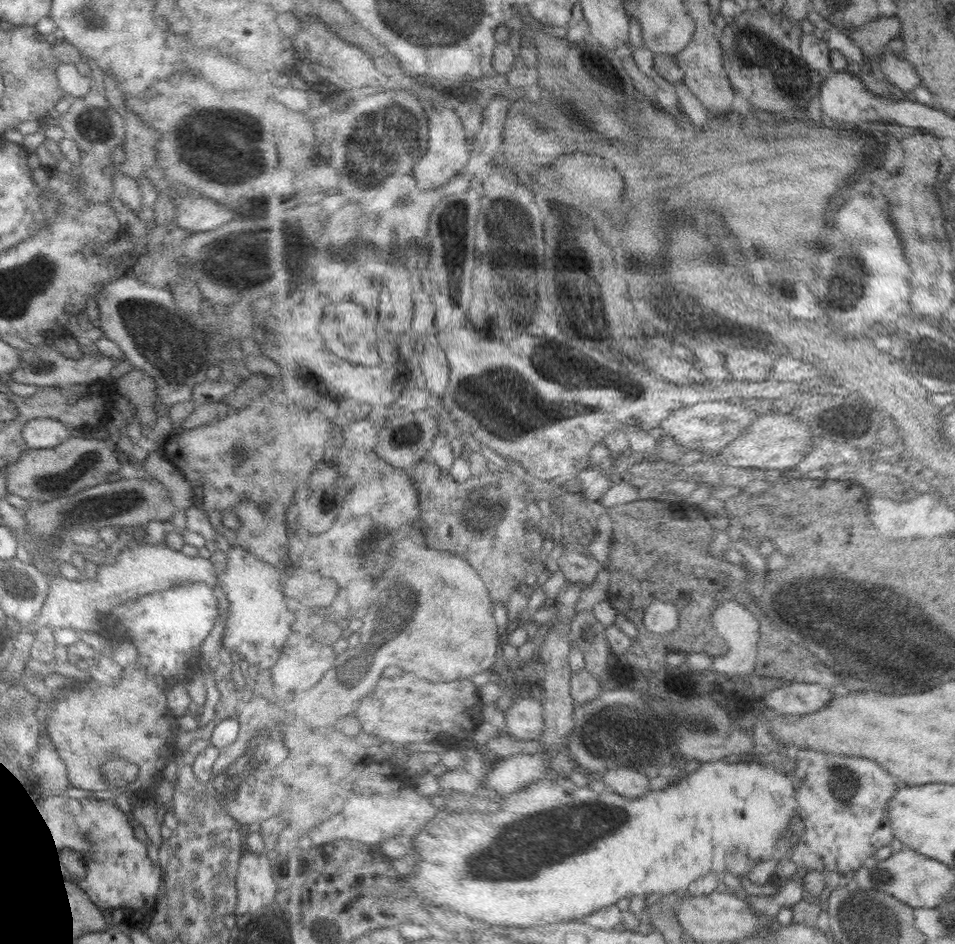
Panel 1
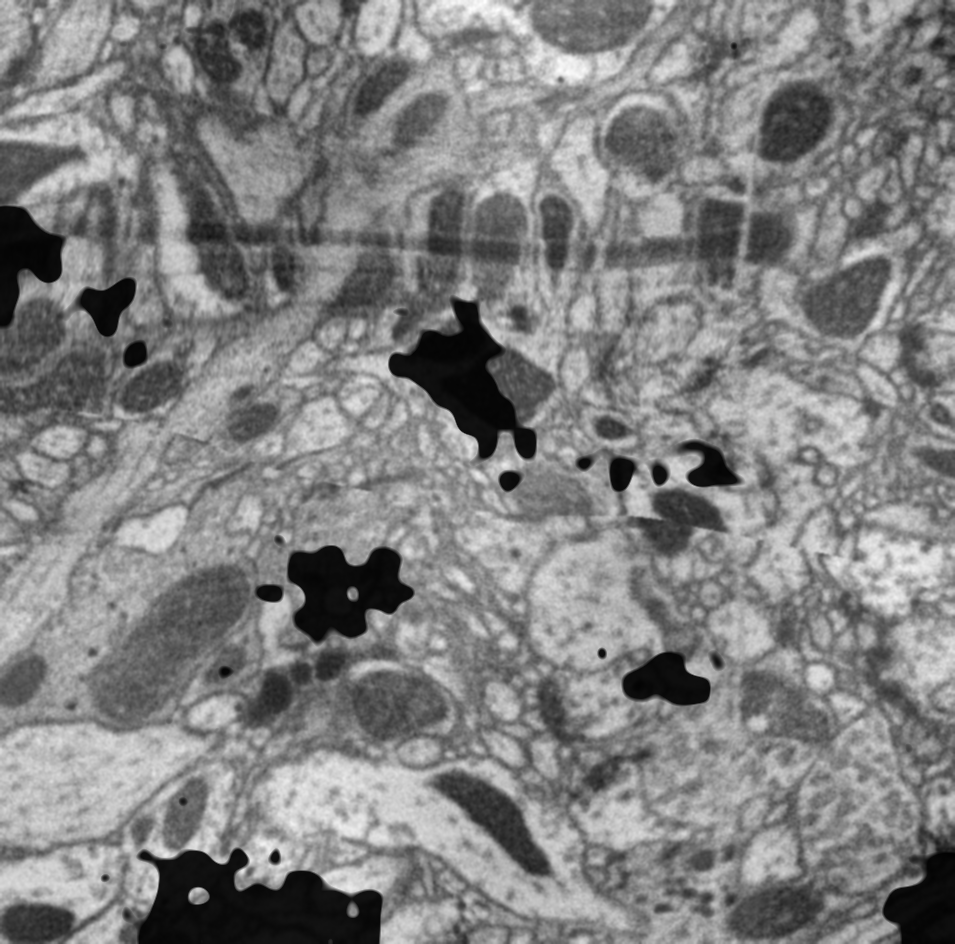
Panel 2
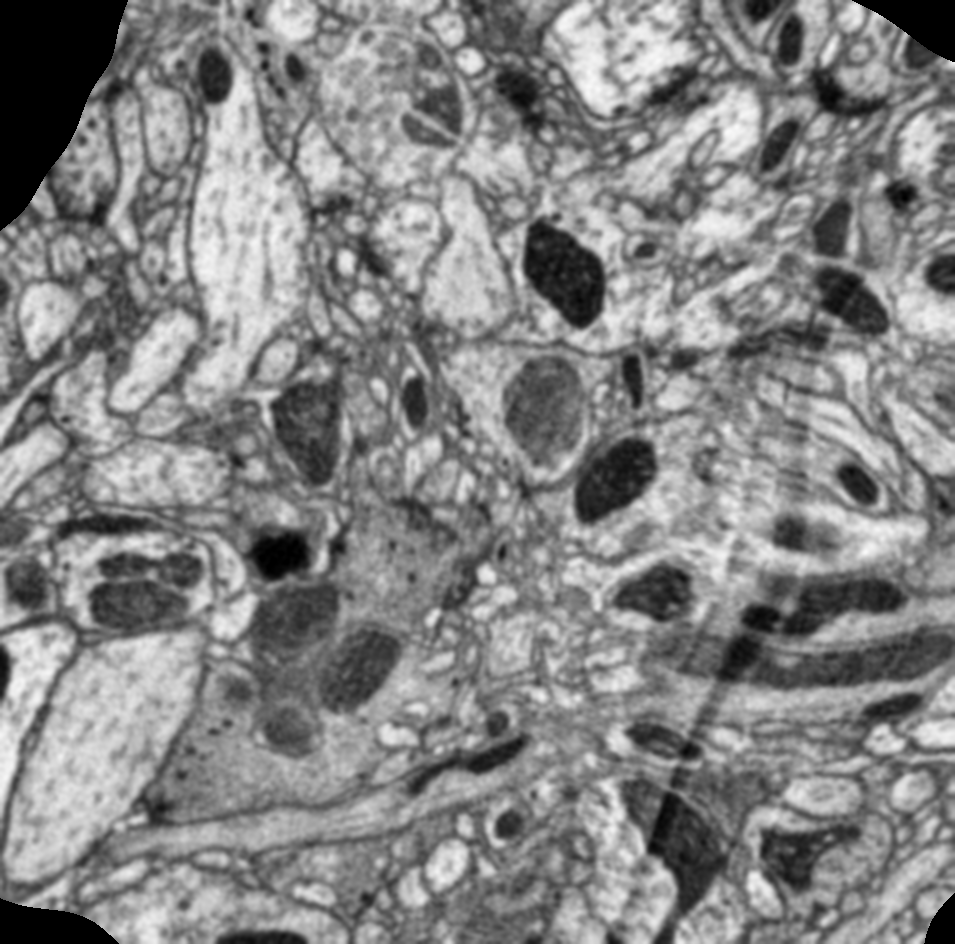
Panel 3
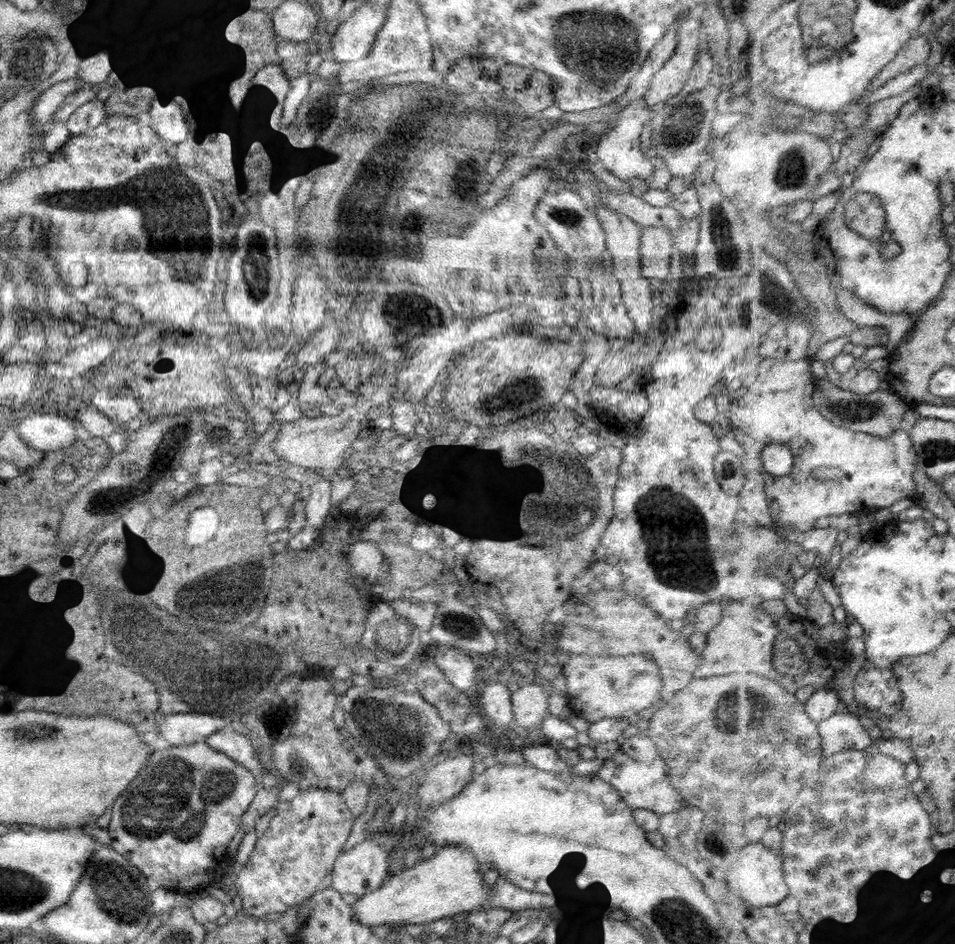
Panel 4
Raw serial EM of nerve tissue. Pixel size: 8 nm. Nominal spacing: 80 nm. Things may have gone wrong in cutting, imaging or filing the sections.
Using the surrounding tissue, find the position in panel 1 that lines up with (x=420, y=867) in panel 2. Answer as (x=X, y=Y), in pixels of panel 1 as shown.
(x=642, y=905)

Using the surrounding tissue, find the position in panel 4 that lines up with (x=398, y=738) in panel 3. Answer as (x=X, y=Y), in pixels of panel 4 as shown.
(x=170, y=530)

